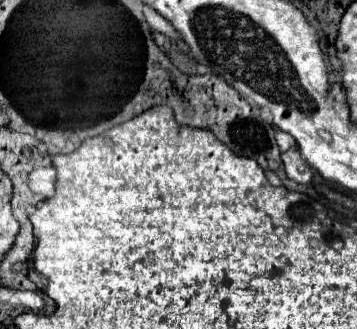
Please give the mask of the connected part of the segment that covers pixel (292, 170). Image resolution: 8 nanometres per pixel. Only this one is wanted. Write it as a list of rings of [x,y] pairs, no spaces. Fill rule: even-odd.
[[[292,146],[288,152],[284,152],[282,160],[284,160],[284,168],[286,168],[286,174],[290,180],[294,180],[298,184],[310,184],[312,182],[312,168],[300,156],[298,146]]]

